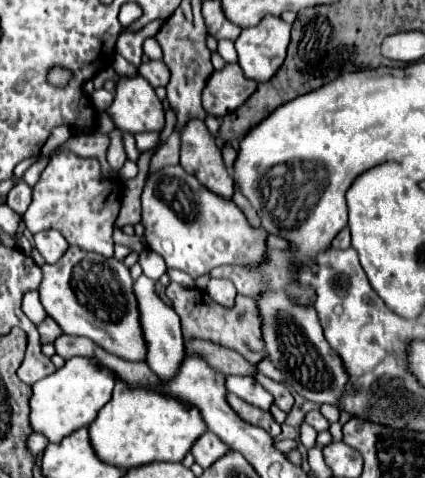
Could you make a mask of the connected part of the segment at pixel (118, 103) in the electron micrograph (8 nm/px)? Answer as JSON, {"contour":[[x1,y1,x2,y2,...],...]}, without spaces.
{"contour":[[141,77,119,79,115,99,109,107,115,127,133,135,153,131,161,133,165,127,165,109,155,89]]}

